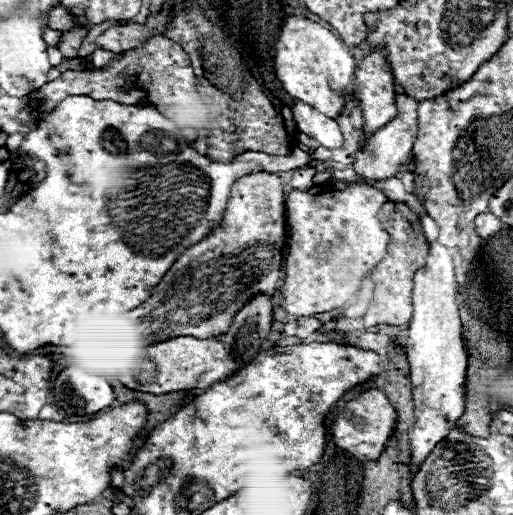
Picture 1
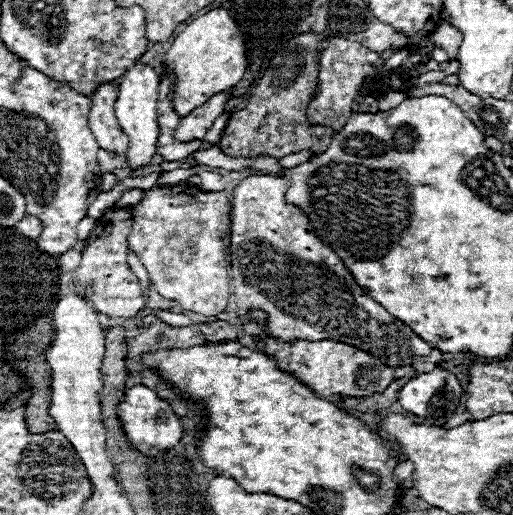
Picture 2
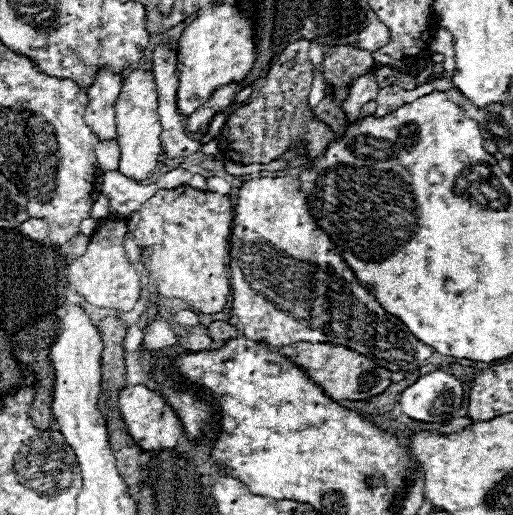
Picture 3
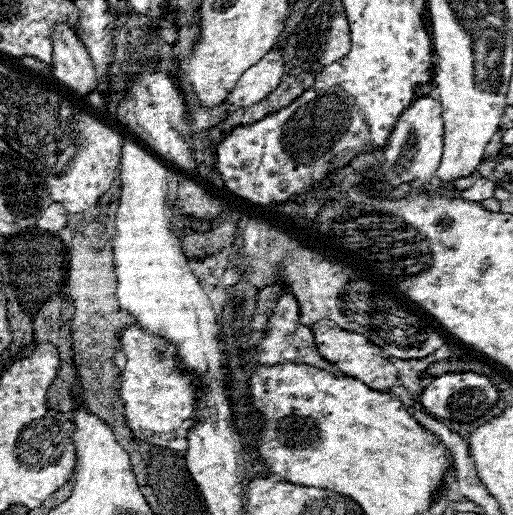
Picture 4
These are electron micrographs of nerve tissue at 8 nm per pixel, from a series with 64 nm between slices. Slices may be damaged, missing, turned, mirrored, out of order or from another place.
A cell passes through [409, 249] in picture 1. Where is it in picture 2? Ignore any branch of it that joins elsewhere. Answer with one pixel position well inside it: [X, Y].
[118, 294]

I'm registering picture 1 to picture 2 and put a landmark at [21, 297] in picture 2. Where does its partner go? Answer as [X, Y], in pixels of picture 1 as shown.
[491, 297]

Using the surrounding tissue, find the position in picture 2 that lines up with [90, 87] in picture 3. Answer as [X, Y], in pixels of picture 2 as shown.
[90, 87]

